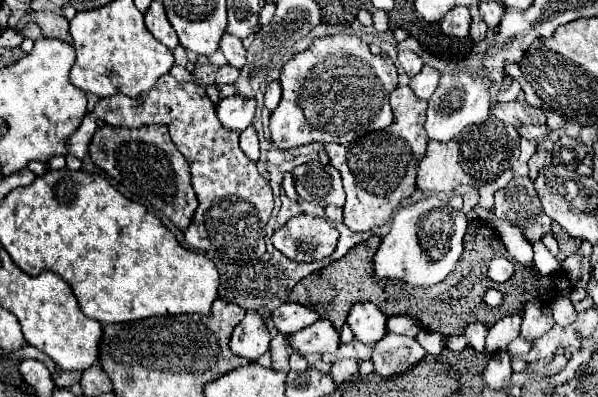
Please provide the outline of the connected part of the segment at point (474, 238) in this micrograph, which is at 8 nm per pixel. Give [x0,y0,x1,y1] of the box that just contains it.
[289,220,561,336]

